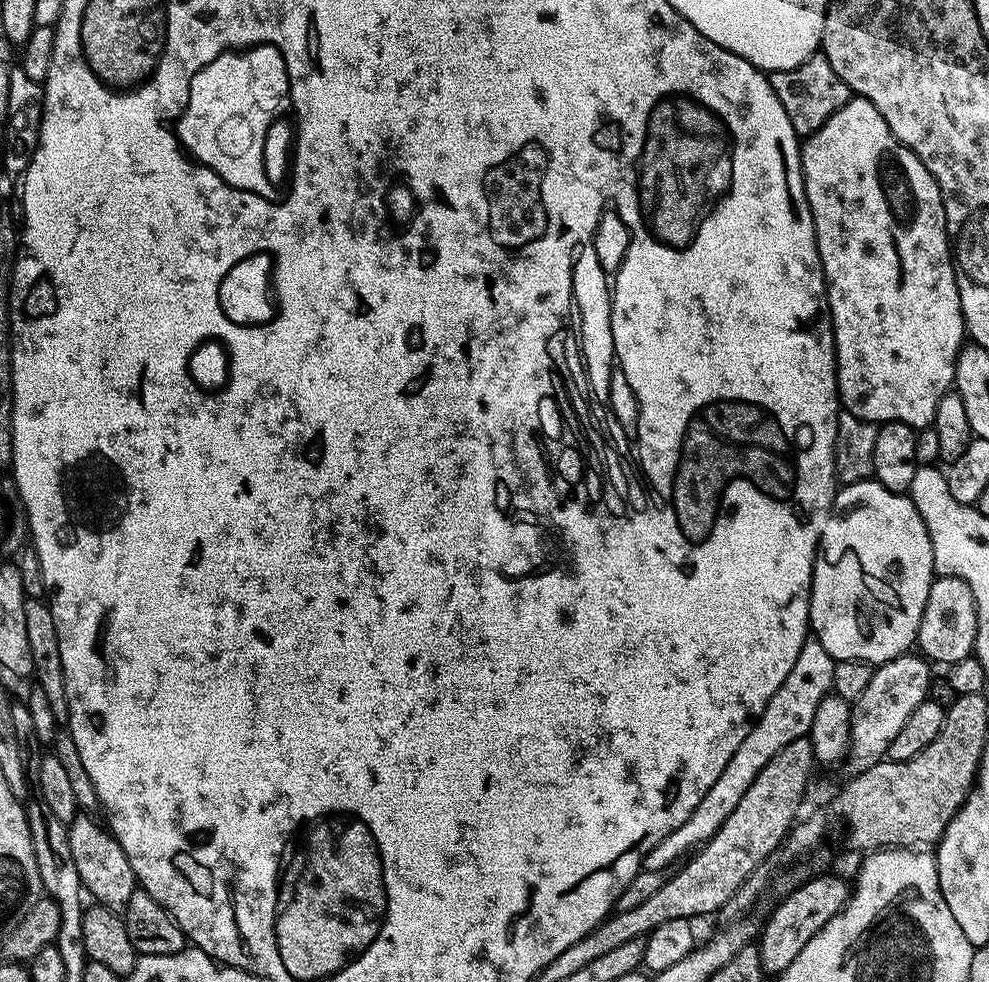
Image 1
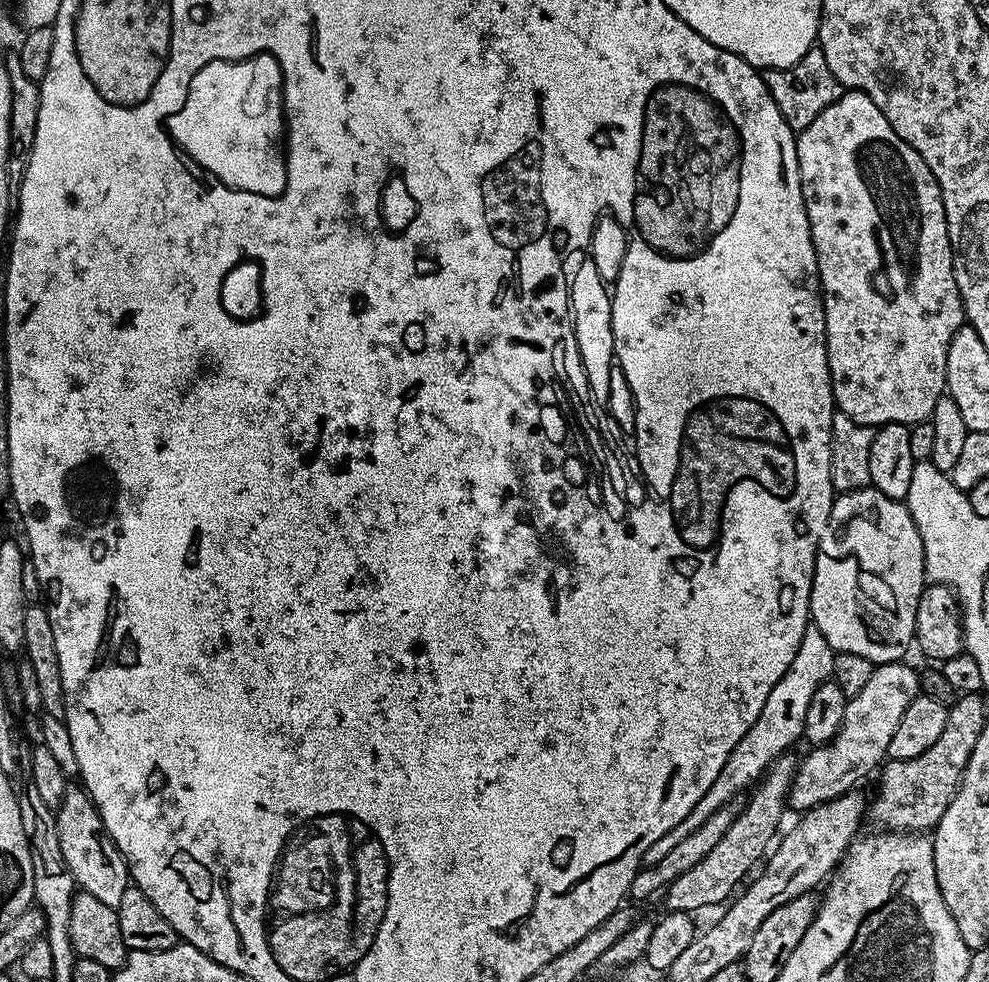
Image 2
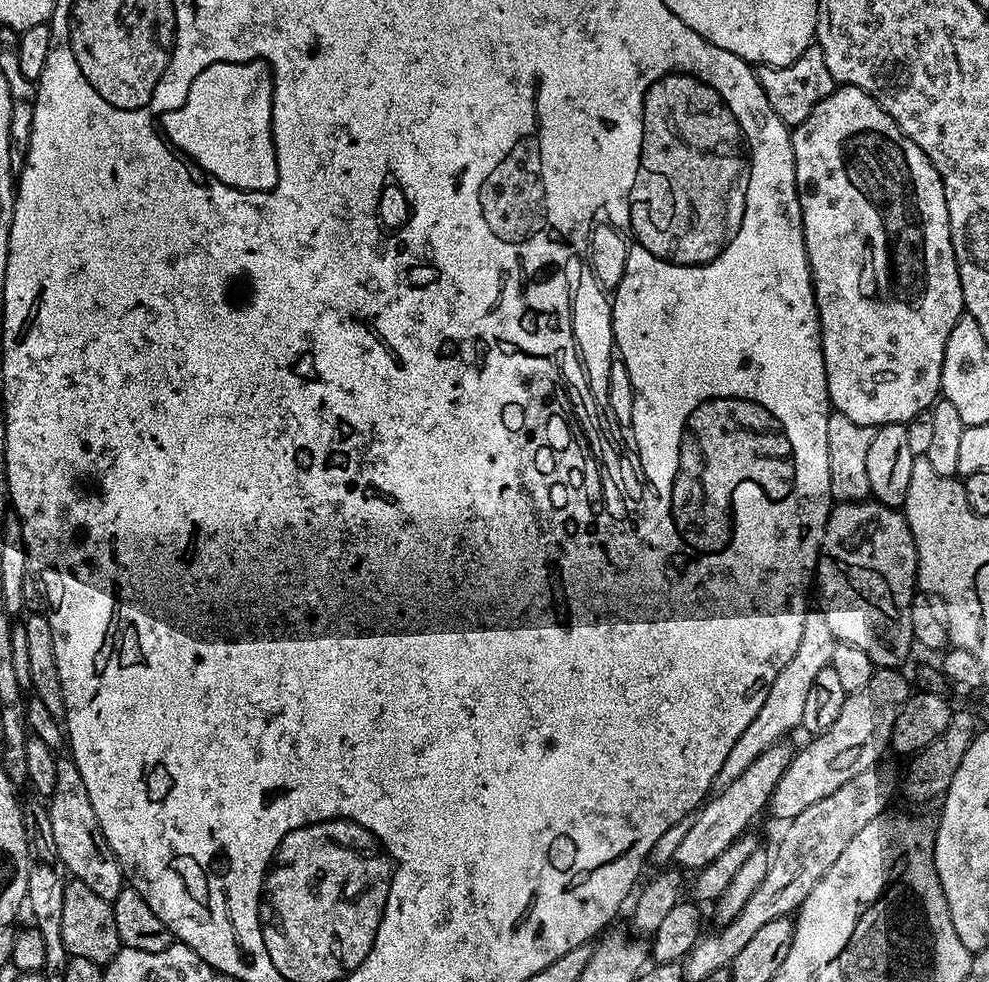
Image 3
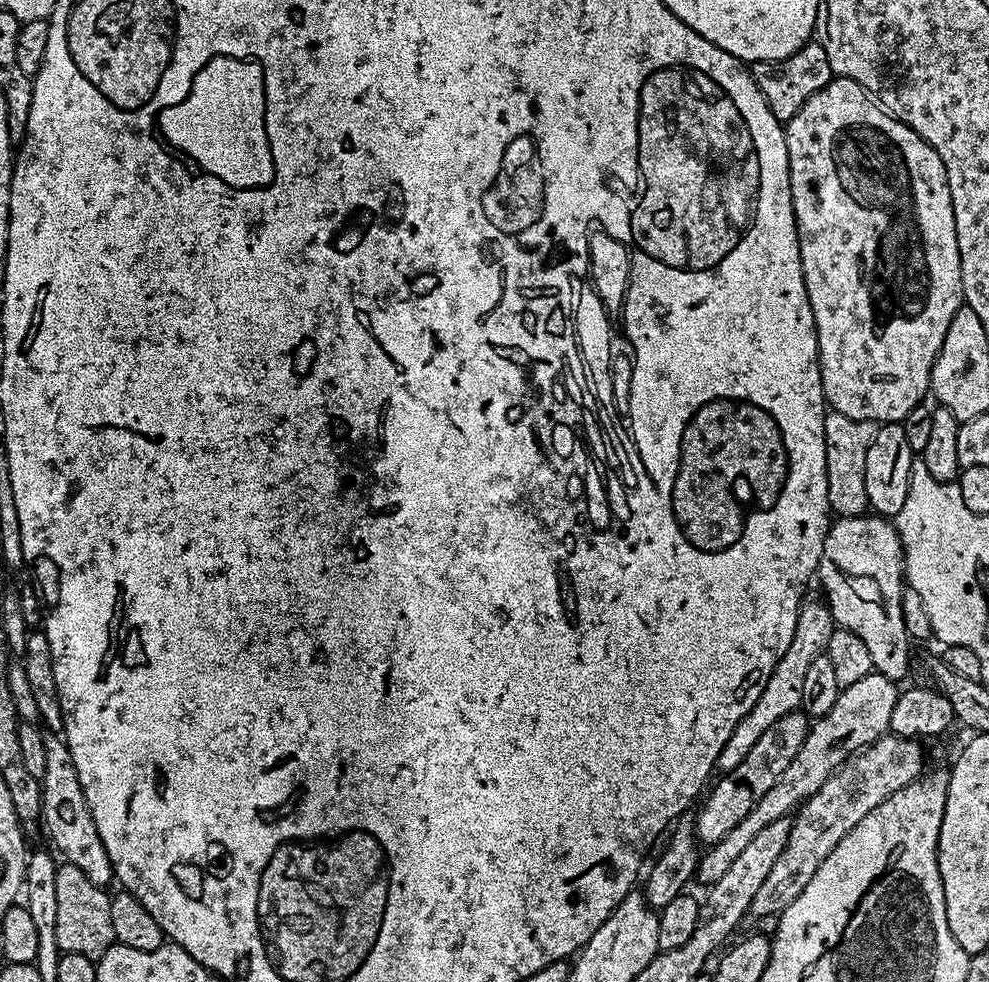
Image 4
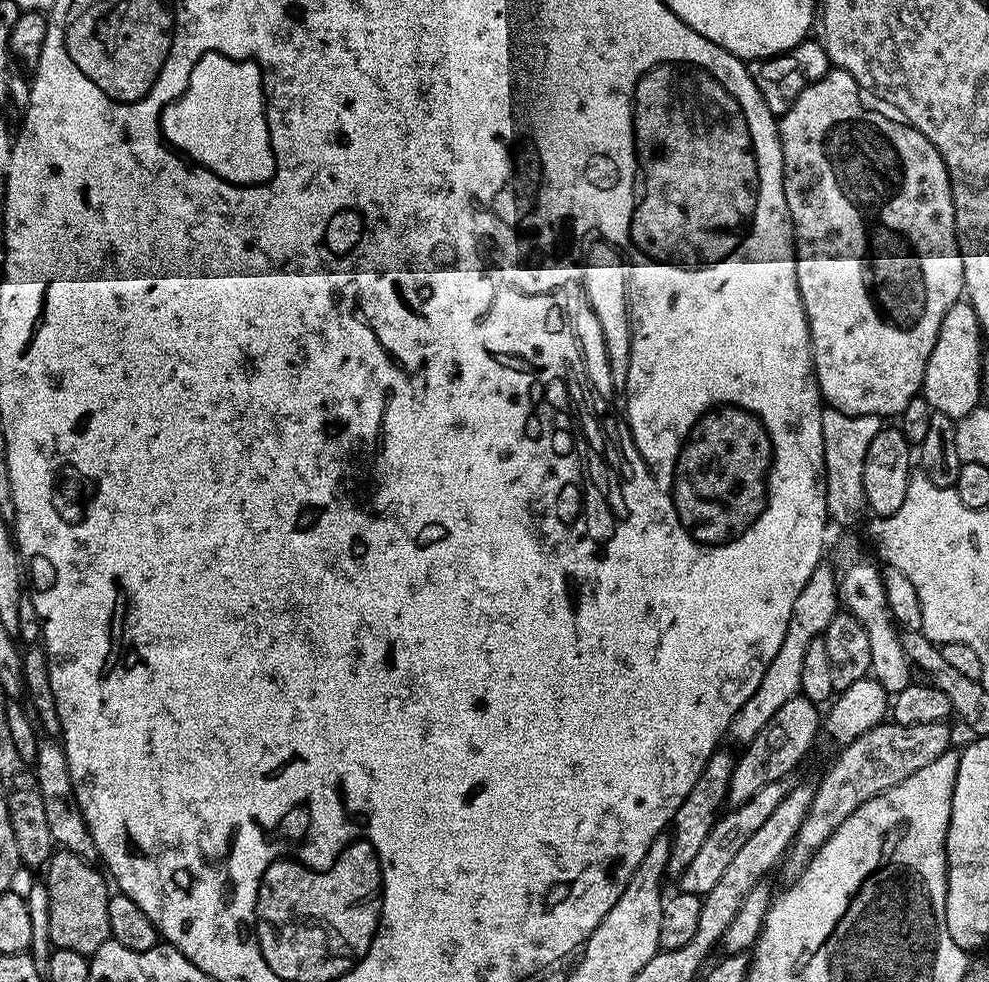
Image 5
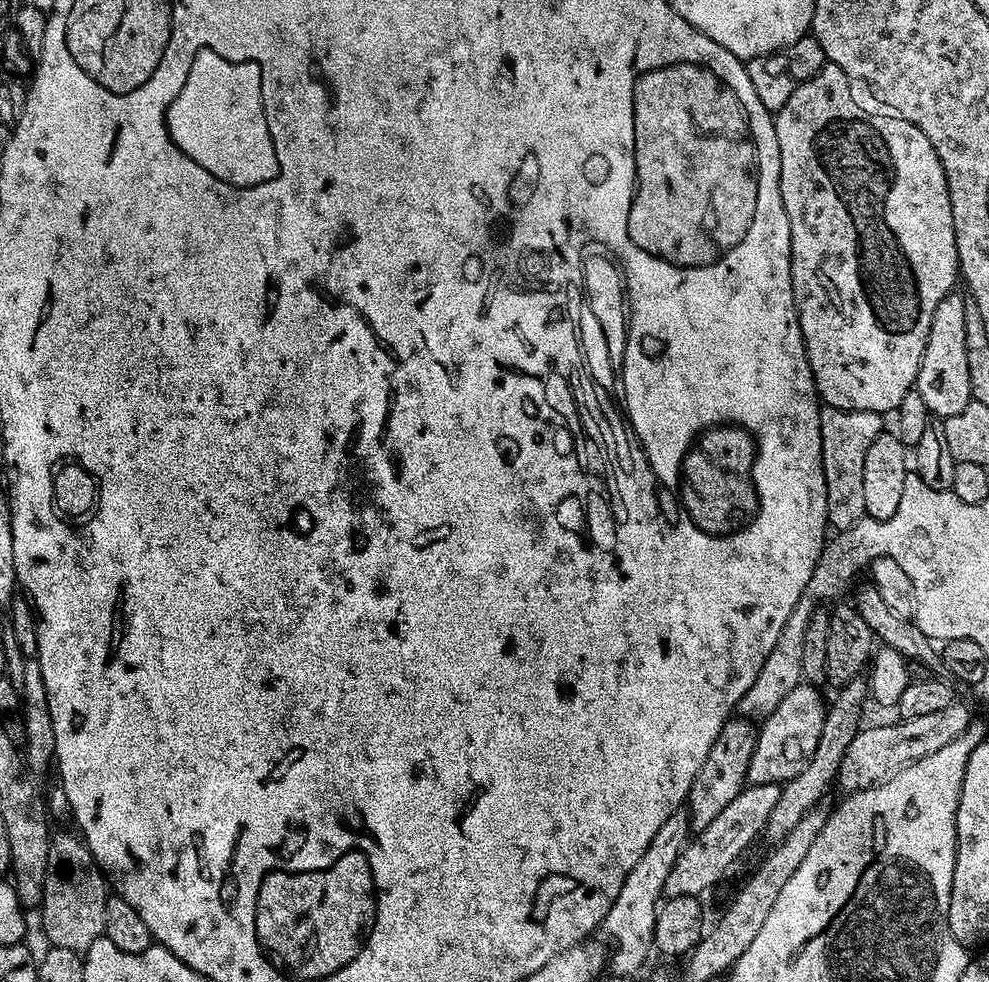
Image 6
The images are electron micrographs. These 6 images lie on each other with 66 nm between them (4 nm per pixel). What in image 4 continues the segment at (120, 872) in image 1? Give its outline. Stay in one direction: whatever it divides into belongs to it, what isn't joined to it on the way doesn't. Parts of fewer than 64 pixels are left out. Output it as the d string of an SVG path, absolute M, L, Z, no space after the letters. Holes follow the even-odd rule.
M52 730L44 732L42 743L46 746L46 774L42 774L40 779L43 831L48 831L53 844L51 847L61 857L64 855L67 863L78 866L78 870L82 870L94 886L107 889L108 883L111 885L114 880L110 854L106 854L106 846L102 846L102 838L98 838L98 826L94 826L90 806L86 806L86 794L82 794L82 782L78 782L78 770L74 770L74 758L70 758L68 744L63 735Z

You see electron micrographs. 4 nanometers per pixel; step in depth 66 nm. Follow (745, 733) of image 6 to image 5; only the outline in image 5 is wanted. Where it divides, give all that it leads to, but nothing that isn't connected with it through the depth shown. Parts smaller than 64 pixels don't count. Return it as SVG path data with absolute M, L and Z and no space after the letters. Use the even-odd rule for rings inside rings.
M724 750L716 751L706 762L702 774L698 774L698 782L694 782L690 794L686 794L686 802L682 802L682 806L678 806L670 825L672 849L670 850L670 862L667 870L669 877L679 878L686 870L686 866L690 866L690 862L698 854L702 842L706 842L710 830L715 826L722 809L725 807L730 778L735 766L733 753L724 752Z

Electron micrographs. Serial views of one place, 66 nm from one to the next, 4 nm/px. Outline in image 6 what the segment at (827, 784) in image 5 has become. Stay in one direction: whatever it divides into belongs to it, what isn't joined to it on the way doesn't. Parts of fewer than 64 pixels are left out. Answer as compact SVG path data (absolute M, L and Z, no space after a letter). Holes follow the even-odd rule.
M953 702L943 710L937 710L935 714L925 714L923 718L901 719L900 724L876 724L873 728L861 727L854 742L846 746L838 784L848 794L859 792L862 788L873 788L907 764L913 764L918 762L918 758L926 758L942 750L946 742L954 742L954 738L968 731L973 720L972 712L966 705Z

